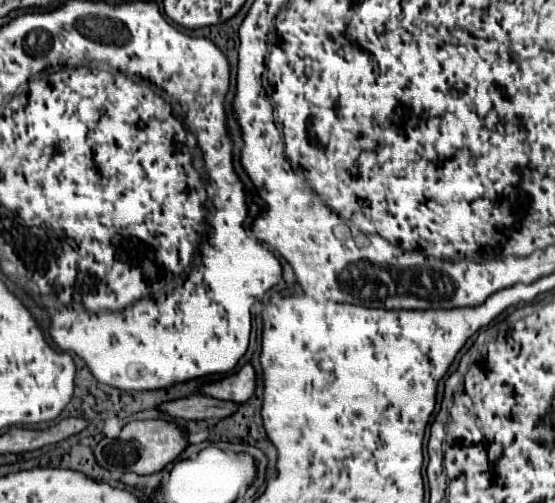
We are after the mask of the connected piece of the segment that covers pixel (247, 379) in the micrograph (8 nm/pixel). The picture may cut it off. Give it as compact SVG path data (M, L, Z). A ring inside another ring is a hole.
M245 364L239 372L229 374L221 380L205 382L199 388L199 394L217 398L217 400L231 400L231 402L247 402L255 390L255 370L251 364Z

